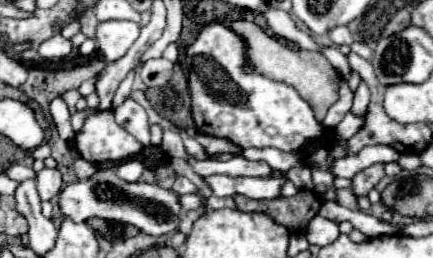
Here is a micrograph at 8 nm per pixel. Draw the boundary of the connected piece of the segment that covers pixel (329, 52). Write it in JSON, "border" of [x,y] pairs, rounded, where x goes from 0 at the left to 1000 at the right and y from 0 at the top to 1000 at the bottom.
{"border":[[[748,182],[744,205],[748,205],[748,221],[776,260],[776,275],[790,291],[790,306],[804,314],[808,291],[813,291],[813,267],[808,267],[808,252],[804,252],[804,221],[790,213],[790,205],[785,205],[781,190],[771,190],[771,182]]]}

